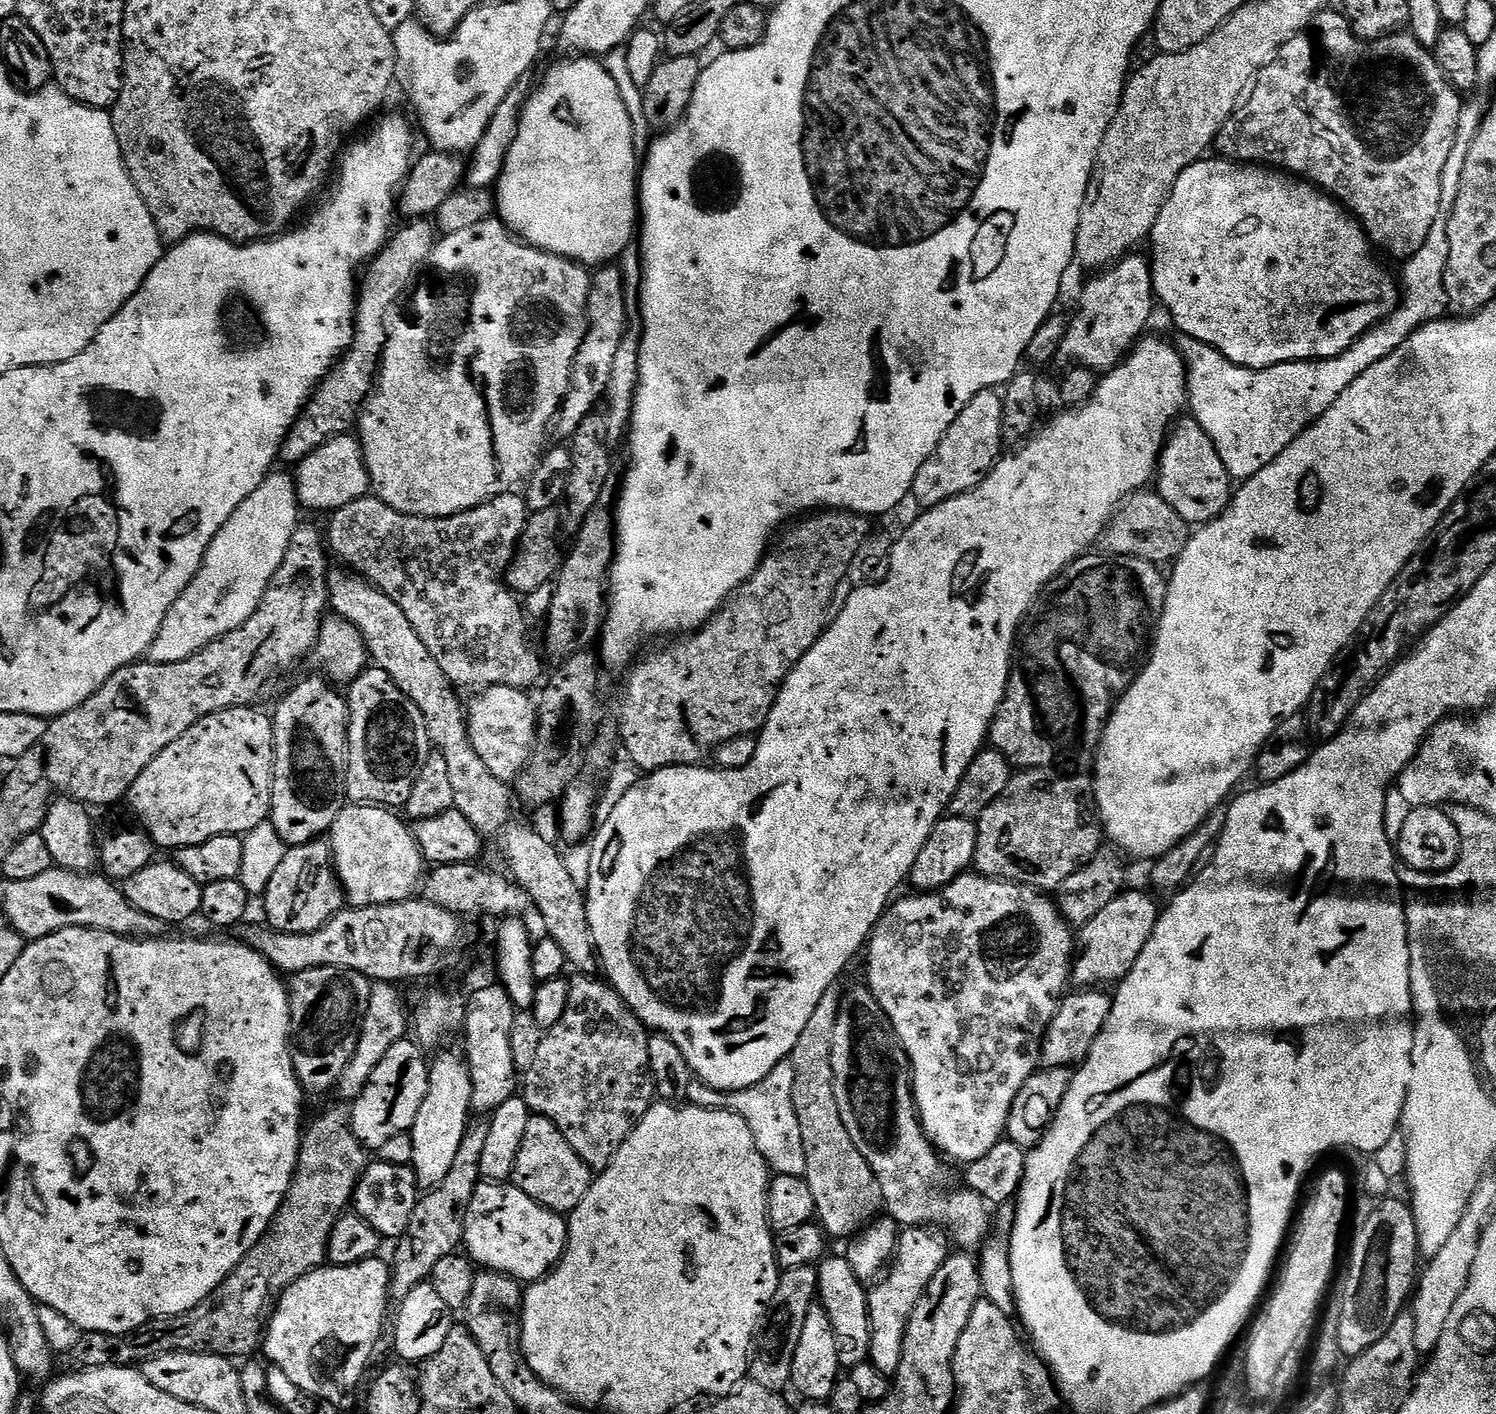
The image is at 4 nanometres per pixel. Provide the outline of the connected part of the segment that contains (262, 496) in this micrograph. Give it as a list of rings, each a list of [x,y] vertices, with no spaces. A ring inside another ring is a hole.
[[[279,470],[269,472],[268,477],[230,514],[230,522],[218,530],[214,542],[206,550],[206,558],[198,570],[198,574],[182,590],[178,602],[170,606],[170,614],[166,614],[166,622],[162,622],[162,630],[158,630],[158,638],[154,638],[150,653],[151,663],[165,664],[166,662],[182,662],[198,650],[210,646],[210,642],[221,640],[226,634],[238,630],[258,610],[262,598],[266,594],[266,586],[270,586],[270,578],[274,578],[276,571],[282,567],[282,558],[286,558],[286,550],[290,546],[290,538],[296,533],[301,523],[302,509],[300,501],[296,499],[296,482]]]

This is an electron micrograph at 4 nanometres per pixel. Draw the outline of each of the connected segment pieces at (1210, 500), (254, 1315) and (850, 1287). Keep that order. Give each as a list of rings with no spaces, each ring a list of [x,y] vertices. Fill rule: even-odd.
[[[1184,418],[1169,431],[1164,448],[1160,452],[1160,463],[1154,477],[1155,491],[1190,526],[1209,524],[1217,520],[1228,508],[1234,495],[1234,481],[1229,476],[1214,442],[1191,418]]]
[[[336,1102],[314,1124],[307,1125],[292,1185],[268,1233],[202,1303],[186,1314],[154,1320],[123,1336],[85,1332],[78,1346],[63,1353],[62,1360],[73,1372],[93,1372],[99,1368],[142,1366],[167,1352],[206,1352],[237,1358],[250,1355],[255,1348],[257,1351],[280,1295],[298,1278],[325,1267],[330,1236],[341,1216],[349,1211],[352,1195],[370,1163],[367,1155],[352,1129],[351,1107]]]
[[[843,1255],[832,1256],[820,1261],[818,1265],[818,1302],[830,1314],[834,1322],[834,1332],[838,1334],[840,1347],[840,1367],[850,1370],[854,1366],[868,1360],[870,1350],[870,1314],[868,1313],[869,1289],[865,1281],[860,1280],[858,1274],[851,1268],[851,1264]]]

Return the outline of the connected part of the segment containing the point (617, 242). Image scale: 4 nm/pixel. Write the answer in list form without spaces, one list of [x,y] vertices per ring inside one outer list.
[[[583,54],[564,59],[568,60],[554,65],[545,74],[544,81],[537,88],[535,85],[531,89],[528,100],[524,103],[514,144],[510,146],[510,154],[506,154],[504,172],[494,185],[494,204],[498,209],[499,219],[503,220],[504,225],[523,243],[585,266],[608,266],[619,261],[626,246],[633,243],[638,232],[638,153],[635,150],[631,120],[613,78],[599,59],[589,58]]]

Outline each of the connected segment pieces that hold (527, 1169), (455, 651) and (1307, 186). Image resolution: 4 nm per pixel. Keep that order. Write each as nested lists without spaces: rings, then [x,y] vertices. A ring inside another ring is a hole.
[[[533,1114],[530,1122],[526,1122],[526,1138],[522,1138],[522,1150],[518,1150],[518,1162],[514,1162],[511,1183],[522,1194],[530,1194],[534,1202],[538,1202],[551,1212],[571,1214],[586,1198],[590,1190],[594,1173],[578,1154],[574,1154],[574,1146],[566,1142],[562,1130],[550,1122],[550,1118]]]
[[[516,490],[504,492],[501,496],[495,496],[485,504],[480,504],[477,508],[471,508],[453,516],[402,514],[398,510],[386,506],[386,502],[382,502],[375,494],[369,494],[358,502],[350,502],[350,506],[342,506],[337,512],[331,513],[329,520],[332,521],[329,522],[328,528],[326,527],[326,544],[331,555],[335,559],[337,556],[341,560],[337,560],[341,565],[347,566],[351,571],[363,576],[375,588],[382,590],[382,594],[386,594],[390,598],[394,598],[394,602],[398,602],[402,614],[406,614],[406,618],[410,618],[410,626],[414,626],[414,630],[418,630],[418,638],[422,638],[422,642],[426,642],[426,650],[430,650],[430,654],[434,654],[438,666],[442,666],[446,678],[457,689],[476,688],[472,690],[483,690],[494,686],[510,686],[521,690],[532,690],[536,683],[539,685],[545,679],[544,664],[540,661],[539,654],[532,649],[531,642],[528,641],[530,621],[526,615],[525,605],[518,599],[517,593],[513,592],[506,583],[508,568],[512,565],[512,559],[516,556],[516,547],[520,544],[524,527],[528,524],[529,515],[528,503],[524,500],[523,495]]]
[[[1223,158],[1208,159],[1198,159],[1190,166],[1186,166],[1186,170],[1182,170],[1178,182],[1174,182],[1174,190],[1168,196],[1168,201],[1160,207],[1158,222],[1154,222],[1154,230],[1150,237],[1152,291],[1155,292],[1162,308],[1164,304],[1165,310],[1172,315],[1173,322],[1180,327],[1179,331],[1183,335],[1208,344],[1226,358],[1230,358],[1230,362],[1243,368],[1269,368],[1295,360],[1325,360],[1341,356],[1346,350],[1350,350],[1354,342],[1358,342],[1358,338],[1362,338],[1371,328],[1381,324],[1396,309],[1397,277],[1391,276],[1376,261],[1377,253],[1356,216],[1345,211],[1327,192],[1321,191],[1307,180],[1293,178],[1288,174],[1278,174],[1277,169],[1271,166],[1239,163]]]

